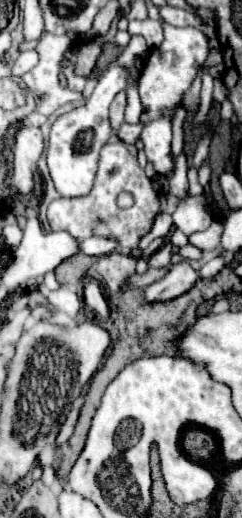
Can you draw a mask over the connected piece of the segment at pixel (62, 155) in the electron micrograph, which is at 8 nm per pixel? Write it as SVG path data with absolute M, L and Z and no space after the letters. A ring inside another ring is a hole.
M114 62L100 76L98 86L96 86L94 94L90 96L90 100L84 106L60 116L52 124L46 158L48 158L48 168L50 168L50 176L54 180L54 186L64 198L86 196L92 190L96 164L98 164L98 152L108 142L110 130L112 130L110 122L108 122L108 106L114 100L114 96L128 86L128 80L130 80L130 70L126 66L120 66Z

